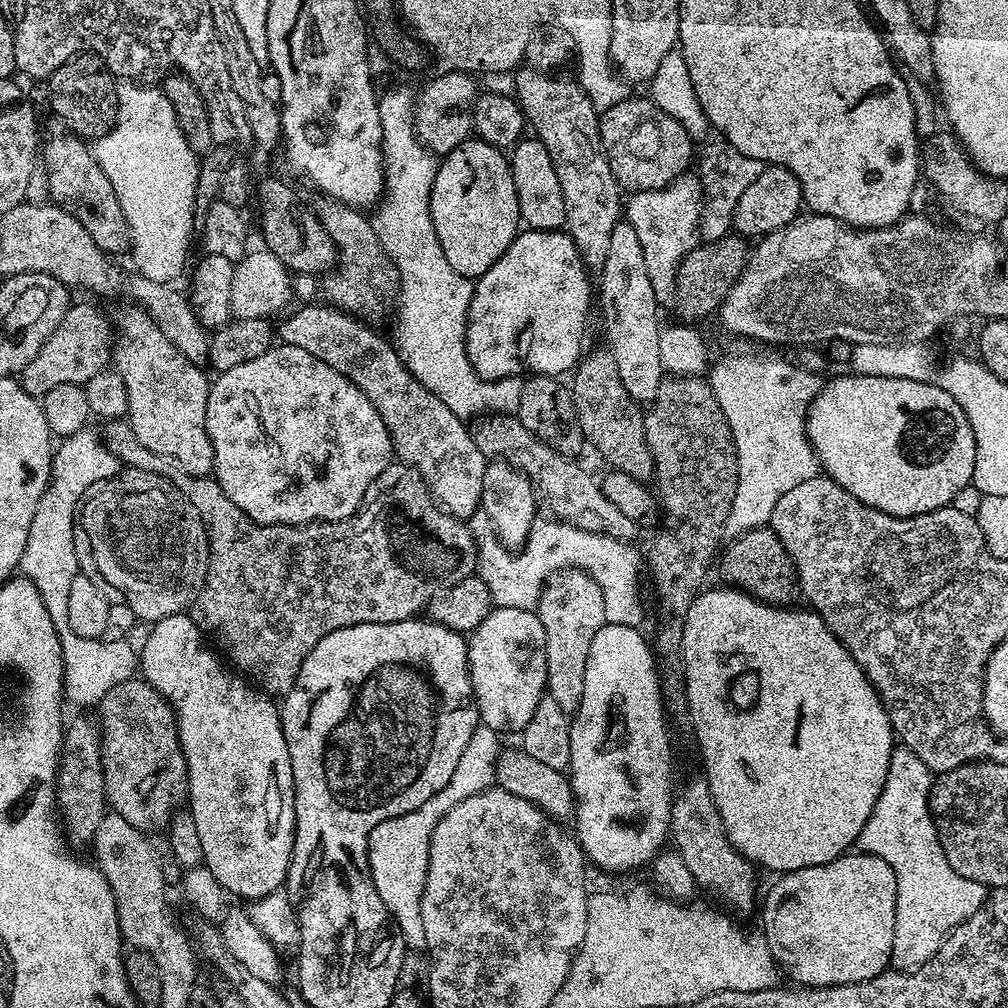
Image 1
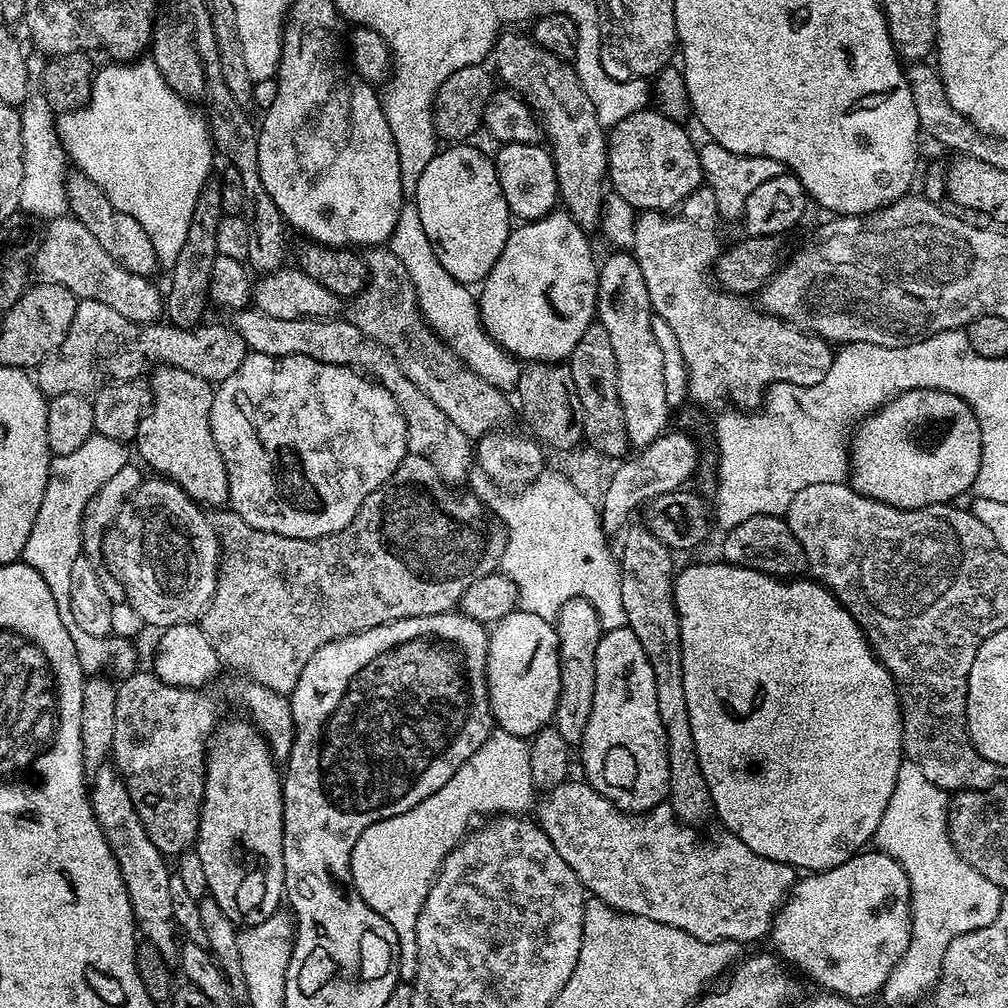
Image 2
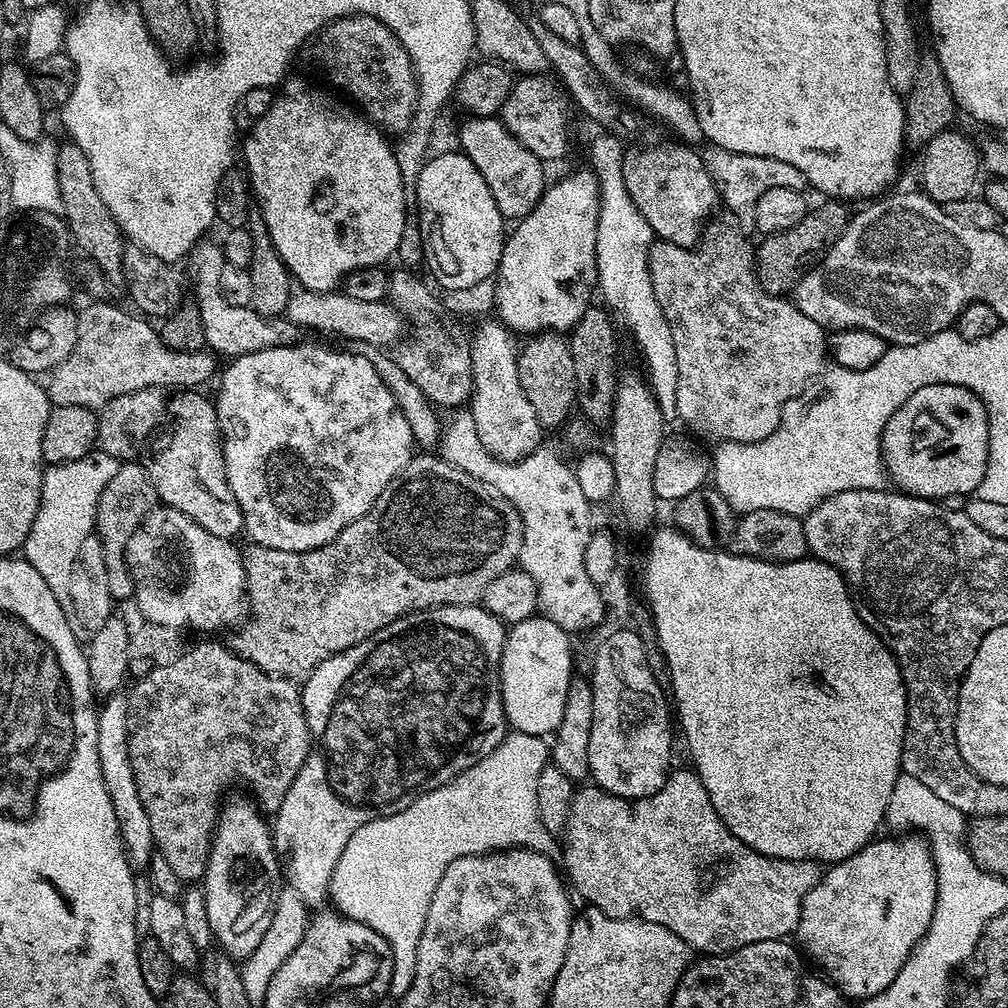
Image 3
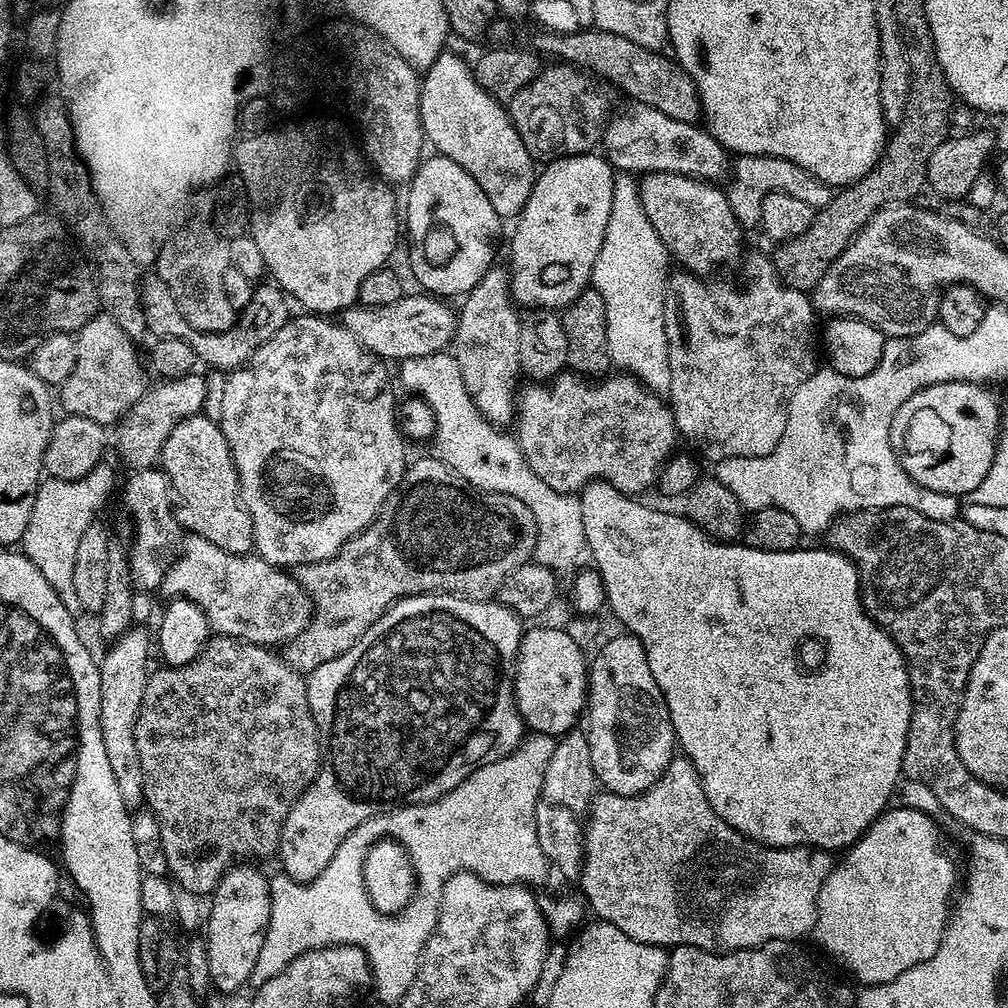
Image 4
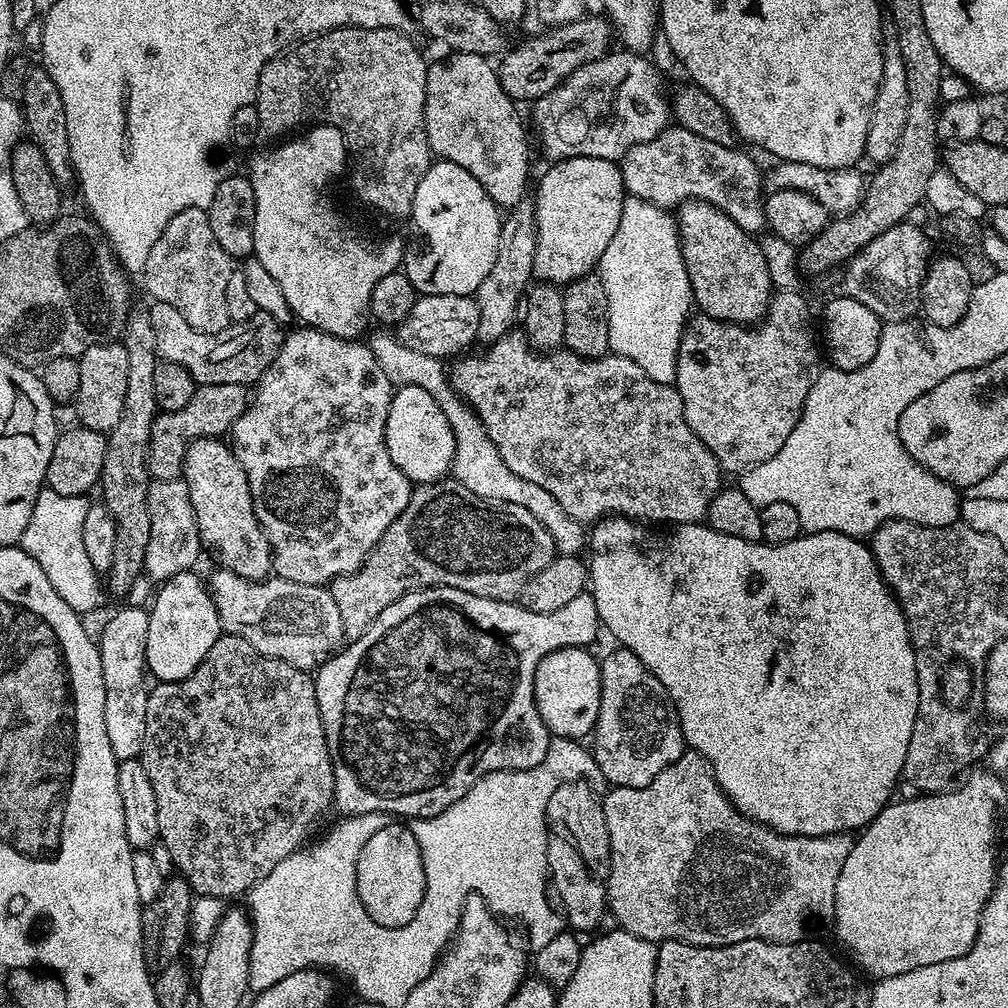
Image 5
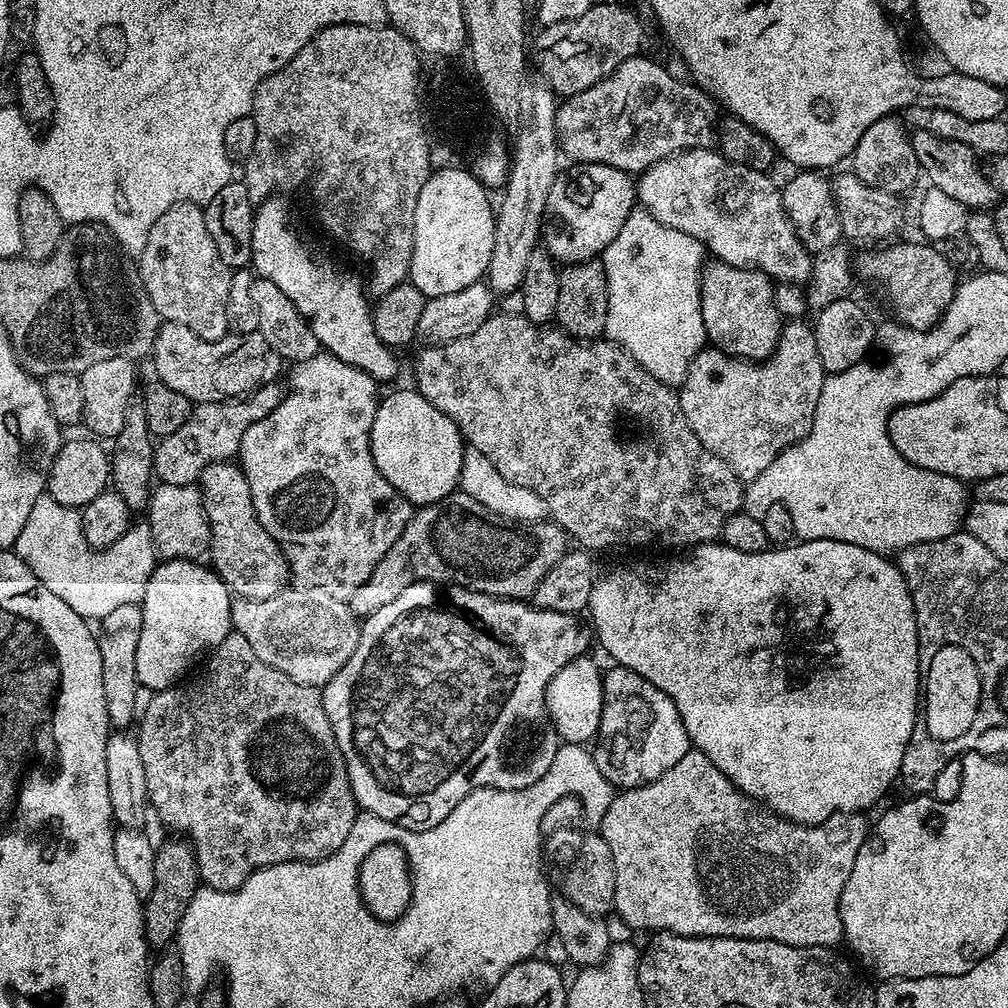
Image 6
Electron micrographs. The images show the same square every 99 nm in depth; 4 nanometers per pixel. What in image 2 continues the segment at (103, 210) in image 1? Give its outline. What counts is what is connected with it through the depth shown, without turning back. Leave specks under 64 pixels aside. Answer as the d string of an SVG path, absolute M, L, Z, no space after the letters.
M72 170L67 173L67 180L64 181L65 194L68 198L68 212L75 216L94 238L98 238L98 246L114 258L128 272L133 272L139 276L151 277L152 271L158 268L156 251L154 244L150 242L150 234L130 218L130 214L122 214L113 208L110 198L100 189L89 176L82 171Z

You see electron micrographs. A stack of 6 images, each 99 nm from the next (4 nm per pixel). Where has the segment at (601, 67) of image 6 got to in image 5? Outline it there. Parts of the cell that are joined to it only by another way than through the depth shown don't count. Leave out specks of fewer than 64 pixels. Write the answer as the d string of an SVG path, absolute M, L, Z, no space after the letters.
M586 14L578 22L570 22L570 26L544 30L541 33L541 36L536 36L533 40L522 41L517 48L509 47L499 57L501 60L500 64L498 60L498 71L502 90L506 90L508 97L517 102L542 99L567 76L574 74L574 70L608 55L614 44L614 29L600 14Z

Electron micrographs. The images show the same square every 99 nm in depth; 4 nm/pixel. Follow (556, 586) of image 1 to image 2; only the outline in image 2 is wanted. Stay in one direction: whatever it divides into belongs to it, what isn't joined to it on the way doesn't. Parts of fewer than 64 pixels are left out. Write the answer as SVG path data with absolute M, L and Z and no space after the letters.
M582 598L568 600L566 606L562 606L562 610L557 614L554 623L558 634L558 654L560 655L560 697L556 707L554 726L569 746L576 746L579 745L582 734L586 730L586 722L590 719L590 706L594 704L594 658L598 654L598 642L602 629L598 622L596 608Z

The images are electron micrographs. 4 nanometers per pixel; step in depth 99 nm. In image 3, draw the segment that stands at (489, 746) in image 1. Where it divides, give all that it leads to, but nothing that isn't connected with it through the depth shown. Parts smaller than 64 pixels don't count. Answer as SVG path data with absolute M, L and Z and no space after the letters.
M515 730L509 731L503 742L493 752L486 754L486 758L474 762L474 766L470 766L465 772L455 776L449 784L443 784L426 794L422 794L410 806L406 806L406 810L402 810L398 814L383 816L374 822L366 822L362 826L358 826L358 830L354 830L354 834L350 834L350 842L346 842L346 850L342 850L338 866L334 870L331 882L328 884L328 895L331 903L336 903L334 908L339 915L347 916L350 920L362 922L366 926L370 926L378 934L382 934L382 938L386 938L386 942L392 951L392 986L390 992L393 997L402 997L406 994L406 990L410 990L412 979L414 978L414 970L416 969L418 942L422 938L422 930L426 926L426 922L396 922L396 924L388 924L388 922L392 922L388 918L388 904L396 906L396 910L390 912L392 918L394 918L394 914L396 914L396 918L398 918L398 914L404 918L404 912L412 912L412 916L418 916L414 912L428 912L427 910L414 910L414 908L408 910L408 906L430 906L434 890L438 890L438 882L442 882L442 874L446 874L446 866L450 866L450 862L454 862L463 856L482 856L490 852L502 852L510 848L520 848L520 840L528 840L528 836L544 836L547 834L546 826L542 826L542 818L538 814L538 774L542 774L542 770L549 762L550 744L545 737L535 736L534 734L522 734Z

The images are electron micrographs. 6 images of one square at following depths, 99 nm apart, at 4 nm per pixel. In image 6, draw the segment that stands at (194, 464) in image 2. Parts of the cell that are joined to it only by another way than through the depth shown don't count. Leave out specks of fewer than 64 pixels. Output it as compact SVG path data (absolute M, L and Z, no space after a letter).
M225 462L222 464L211 464L201 474L198 487L200 496L204 500L206 518L210 522L210 538L212 547L210 549L211 567L217 576L221 576L224 585L233 597L242 600L261 600L262 598L274 598L289 583L290 573L288 562L284 558L284 551L277 544L276 539L262 526L262 522L256 516L254 502L250 494L250 482L246 482L246 474L239 463Z

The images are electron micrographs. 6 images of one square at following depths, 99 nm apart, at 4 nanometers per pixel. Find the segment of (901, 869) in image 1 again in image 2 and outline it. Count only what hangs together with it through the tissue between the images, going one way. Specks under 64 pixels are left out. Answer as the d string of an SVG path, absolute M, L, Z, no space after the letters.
M904 762L898 770L886 814L878 822L875 847L902 866L912 898L910 942L882 989L882 997L888 1004L908 1004L923 992L931 993L940 977L946 946L962 934L990 926L1002 906L1002 889L994 886L990 878L982 878L954 850L948 833L949 799L949 793L934 786L918 766Z

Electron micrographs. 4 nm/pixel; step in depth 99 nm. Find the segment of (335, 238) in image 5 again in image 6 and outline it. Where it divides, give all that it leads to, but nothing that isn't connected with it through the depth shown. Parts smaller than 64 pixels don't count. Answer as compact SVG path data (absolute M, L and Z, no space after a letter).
M280 198L265 201L255 209L255 214L251 263L255 275L274 282L294 302L298 314L314 330L323 351L366 370L378 382L394 379L400 372L400 364L396 354L381 342L374 330L365 281L352 272L335 268L328 260L312 260L307 242L296 236L292 216Z

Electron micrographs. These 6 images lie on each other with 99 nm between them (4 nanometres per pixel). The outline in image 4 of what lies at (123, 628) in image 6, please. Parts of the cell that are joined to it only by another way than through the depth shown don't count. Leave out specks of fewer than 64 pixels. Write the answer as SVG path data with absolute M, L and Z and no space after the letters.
M139 626L127 628L126 631L107 645L108 653L104 661L99 661L100 670L100 729L102 730L102 742L105 746L106 758L109 759L110 770L116 779L116 786L120 791L125 804L132 806L135 800L142 796L140 786L140 759L136 749L136 719L140 717L140 706L144 701L144 687L150 675L148 668L148 640L150 644L150 632Z

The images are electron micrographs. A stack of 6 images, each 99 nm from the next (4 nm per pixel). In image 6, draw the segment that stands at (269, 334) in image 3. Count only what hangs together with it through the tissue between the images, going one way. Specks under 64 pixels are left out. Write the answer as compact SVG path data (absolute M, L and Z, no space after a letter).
M175 204L150 226L146 246L138 257L140 281L154 302L161 321L178 322L189 328L198 340L222 340L229 335L226 300L232 272L218 258L214 238L206 230L204 210L198 204Z

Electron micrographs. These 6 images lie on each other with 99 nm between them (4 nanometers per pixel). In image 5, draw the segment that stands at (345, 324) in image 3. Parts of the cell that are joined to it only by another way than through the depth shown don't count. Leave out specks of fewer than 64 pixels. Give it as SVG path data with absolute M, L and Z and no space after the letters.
M434 294L420 296L398 325L398 338L410 350L419 350L421 354L430 354L441 358L455 357L473 347L472 340L478 337L478 306L472 296L458 294Z

